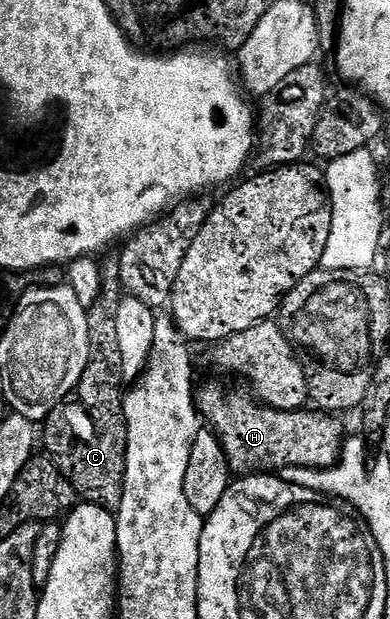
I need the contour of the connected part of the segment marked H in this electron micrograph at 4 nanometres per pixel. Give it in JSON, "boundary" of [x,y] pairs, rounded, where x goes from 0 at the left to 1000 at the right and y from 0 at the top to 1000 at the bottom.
{"boundary":[[[538,620],[528,628],[510,632],[503,651],[515,670],[544,693],[551,704],[569,716],[579,745],[590,750],[592,764],[613,771],[654,766],[703,766],[728,756],[854,756],[877,733],[882,703],[877,691],[864,685],[854,670],[823,662],[767,662],[731,666],[708,662],[664,649],[649,638],[628,640],[621,633],[587,633],[559,620]]]}

